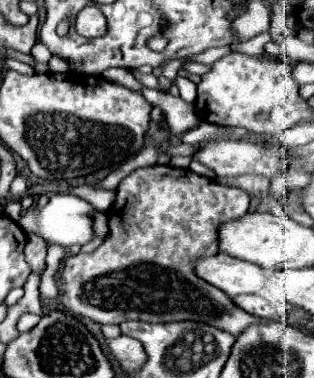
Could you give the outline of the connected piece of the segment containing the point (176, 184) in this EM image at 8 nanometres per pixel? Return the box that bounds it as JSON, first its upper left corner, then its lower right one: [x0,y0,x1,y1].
[58,165,260,335]

